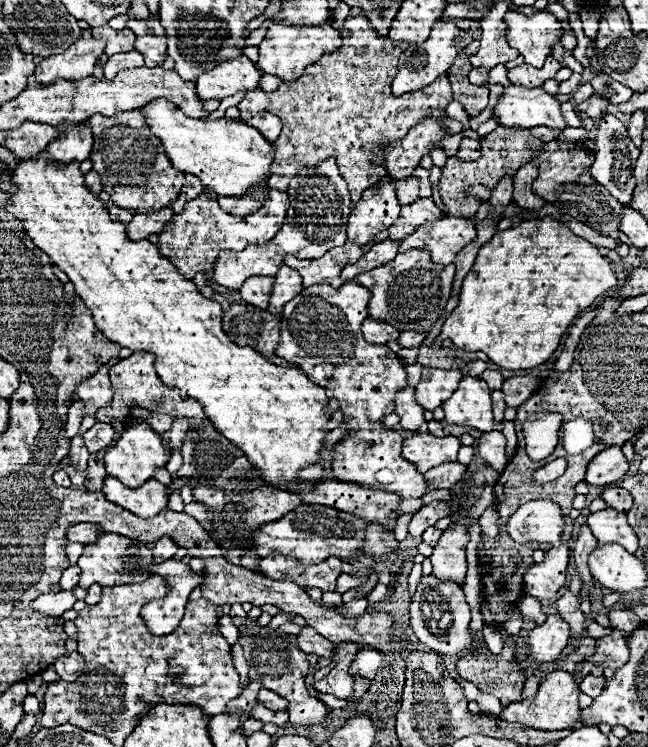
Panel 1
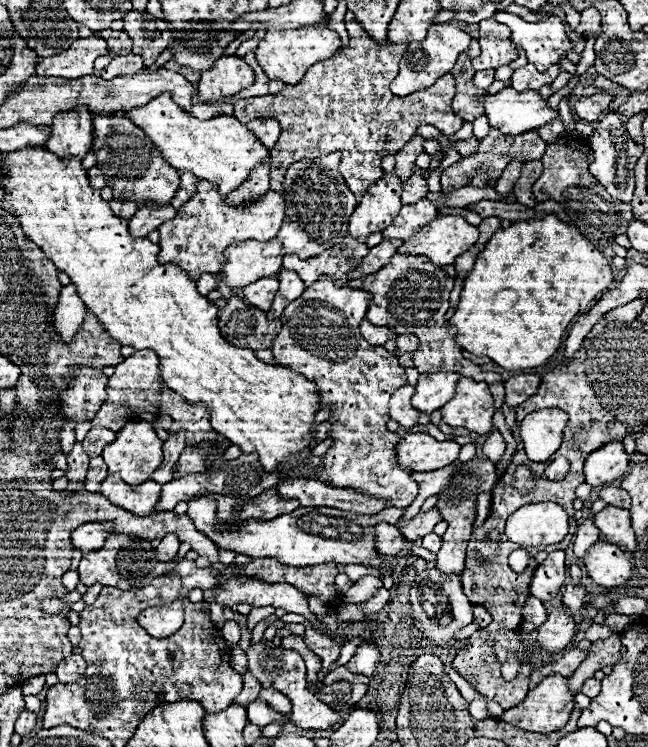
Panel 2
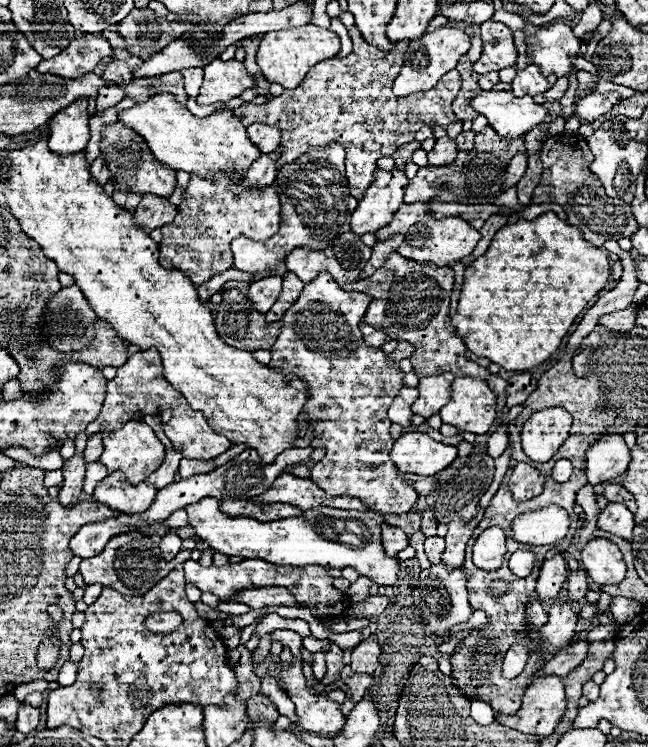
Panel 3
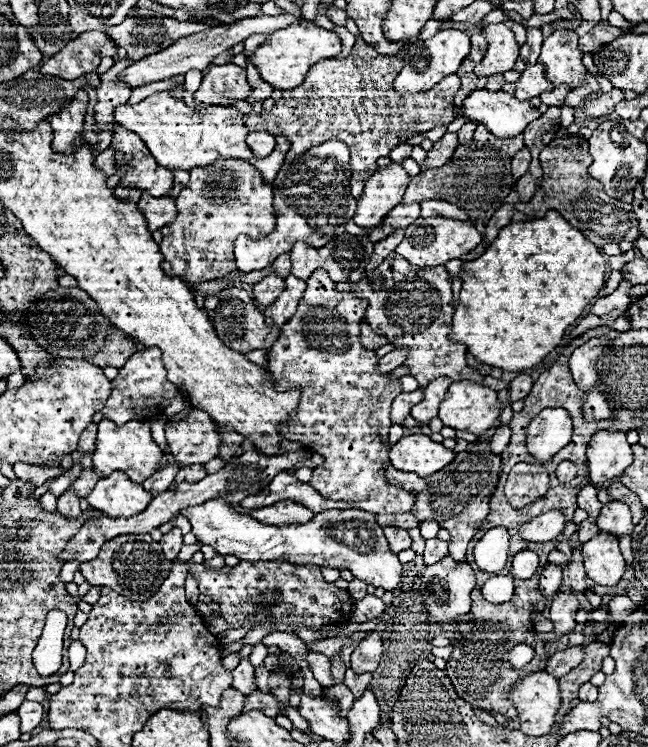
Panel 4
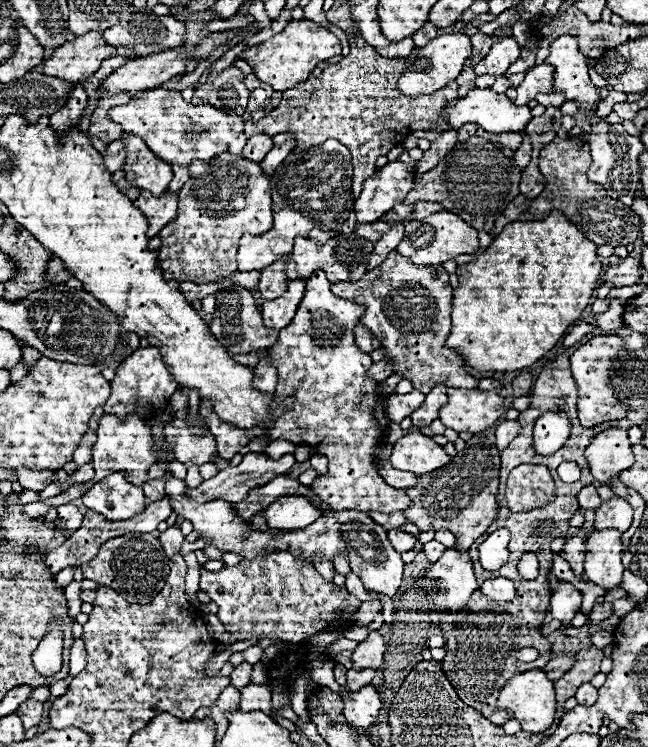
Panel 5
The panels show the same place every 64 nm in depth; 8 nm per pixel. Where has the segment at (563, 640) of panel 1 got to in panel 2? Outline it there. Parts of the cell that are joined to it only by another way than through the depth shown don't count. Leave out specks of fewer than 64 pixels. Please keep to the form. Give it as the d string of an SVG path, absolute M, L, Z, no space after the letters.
M552 610L548 620L536 628L538 646L546 648L548 654L560 654L574 638L576 622L568 610Z

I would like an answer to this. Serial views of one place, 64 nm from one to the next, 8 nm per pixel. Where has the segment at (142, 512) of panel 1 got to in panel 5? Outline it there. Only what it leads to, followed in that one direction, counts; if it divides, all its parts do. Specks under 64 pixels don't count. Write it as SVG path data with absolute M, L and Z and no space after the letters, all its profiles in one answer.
M110 474L96 482L84 496L86 508L102 514L108 520L124 520L144 510L144 494L140 486L126 482L122 474Z

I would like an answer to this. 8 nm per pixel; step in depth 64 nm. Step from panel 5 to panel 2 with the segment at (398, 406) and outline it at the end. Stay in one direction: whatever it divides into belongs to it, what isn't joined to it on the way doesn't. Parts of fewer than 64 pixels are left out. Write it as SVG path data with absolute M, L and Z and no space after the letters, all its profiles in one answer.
M406 384L400 390L396 390L396 394L390 400L390 418L396 420L398 424L402 424L404 428L412 428L412 426L418 424L416 420L418 420L420 412L414 410L412 404L410 404L410 398L414 394L416 394L416 388Z

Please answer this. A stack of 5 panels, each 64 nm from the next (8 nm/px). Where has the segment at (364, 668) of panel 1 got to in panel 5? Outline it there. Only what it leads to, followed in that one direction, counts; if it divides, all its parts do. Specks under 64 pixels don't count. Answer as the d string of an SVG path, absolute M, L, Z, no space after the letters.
M374 630L352 652L352 668L358 670L358 672L364 670L364 668L378 670L384 664L384 652L386 652L384 638L382 638L382 634L378 630Z

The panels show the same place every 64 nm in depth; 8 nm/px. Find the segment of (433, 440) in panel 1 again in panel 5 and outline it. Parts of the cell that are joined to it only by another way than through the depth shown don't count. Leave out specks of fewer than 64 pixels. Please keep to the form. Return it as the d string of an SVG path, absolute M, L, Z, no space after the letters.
M412 432L396 440L390 456L394 468L414 472L418 476L438 470L450 460L452 458L444 452L442 446L438 446L430 436L424 436L420 432Z

